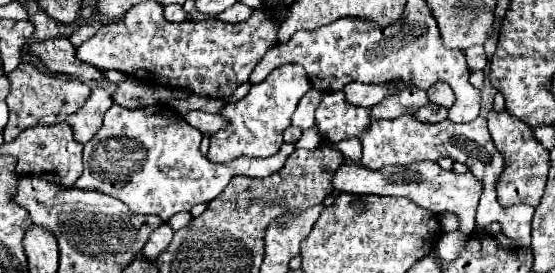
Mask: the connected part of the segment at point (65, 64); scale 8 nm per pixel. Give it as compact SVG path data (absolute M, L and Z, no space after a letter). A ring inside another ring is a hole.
M49 39L45 43L33 43L31 49L43 59L49 71L75 75L81 81L107 81L105 71L77 59L75 47L69 39Z

